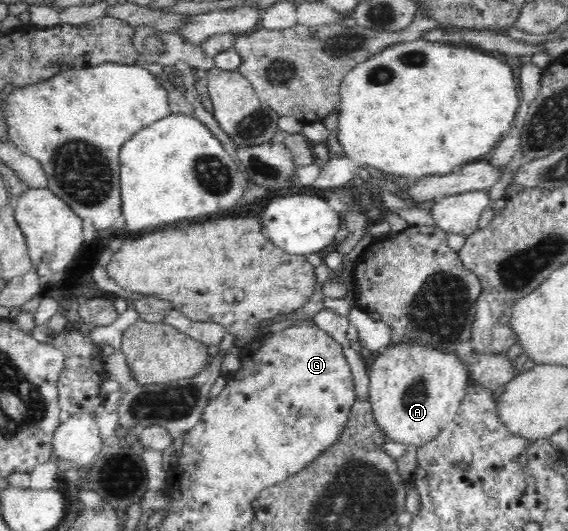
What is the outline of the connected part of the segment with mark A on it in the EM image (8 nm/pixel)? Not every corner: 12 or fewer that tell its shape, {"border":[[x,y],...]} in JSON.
{"border":[[415,336],[383,349],[368,397],[389,441],[417,448],[471,385]]}

